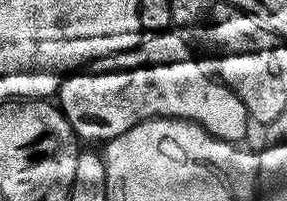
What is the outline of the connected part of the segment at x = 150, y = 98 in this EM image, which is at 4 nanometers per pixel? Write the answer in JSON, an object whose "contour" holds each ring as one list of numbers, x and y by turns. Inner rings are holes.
{"contour":[[168,31,144,36,135,49,115,53,112,57,101,57,90,67,84,67,63,78,59,84,57,104,80,142,112,141,125,135,125,131,152,121,154,117,176,117,182,121,192,121,219,141,239,143,244,140,242,137,246,135,247,125,249,126,245,103,233,92,230,85,224,85,210,72,207,74,203,70,202,63,195,61,186,39,179,33,182,32]]}

